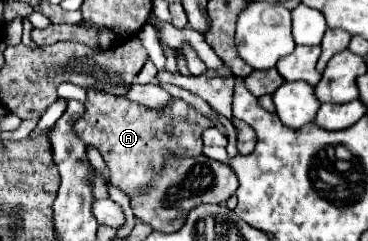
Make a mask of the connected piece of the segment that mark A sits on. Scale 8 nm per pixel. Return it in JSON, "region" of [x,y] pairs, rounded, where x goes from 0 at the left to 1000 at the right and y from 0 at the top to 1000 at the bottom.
{"region":[[[247,361],[236,369],[231,469],[204,502],[198,544],[226,593],[269,618],[296,693],[302,768],[351,817],[367,817],[405,776],[410,743],[432,726],[432,710],[443,710],[459,651],[541,643],[552,618],[546,552],[563,527],[579,527],[579,510],[497,419],[465,419],[465,444],[421,461]]]}

